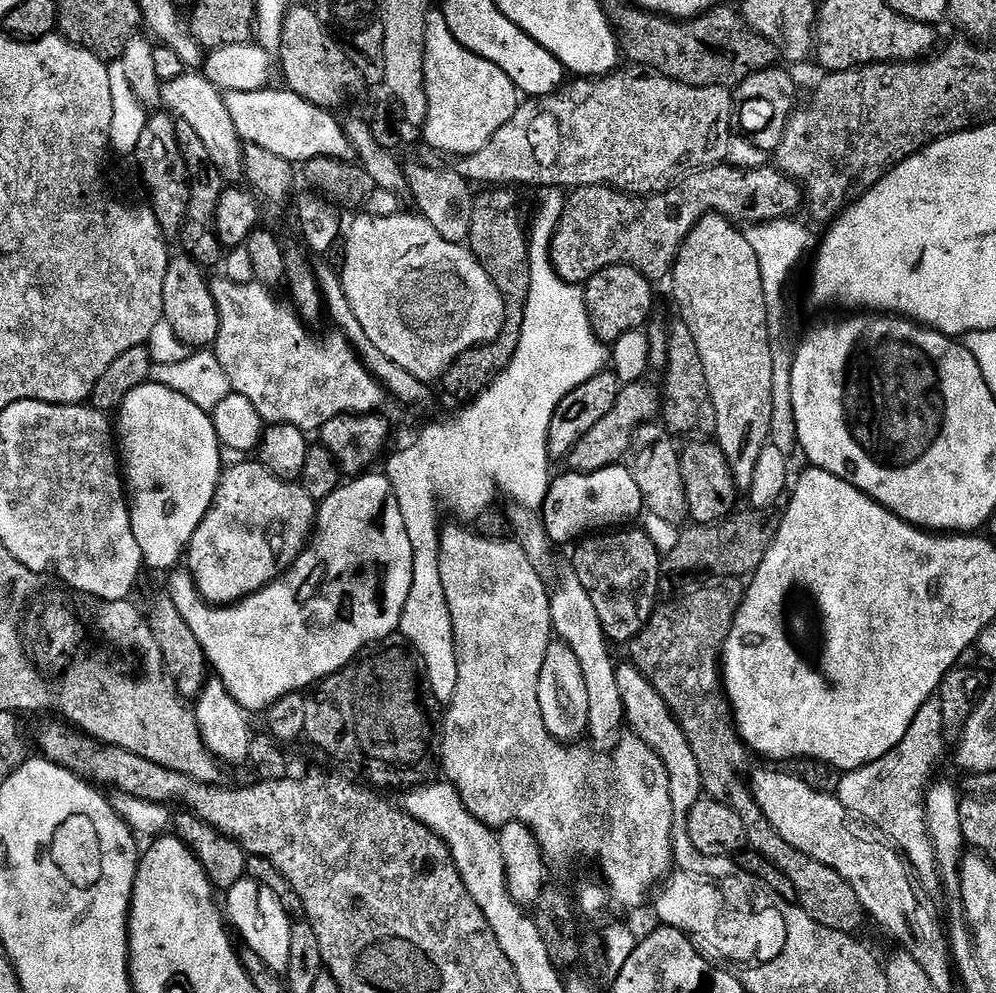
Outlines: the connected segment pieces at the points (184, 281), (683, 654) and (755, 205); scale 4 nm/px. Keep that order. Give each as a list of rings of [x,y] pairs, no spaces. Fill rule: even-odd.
[[[183,254],[173,255],[166,266],[166,282],[162,282],[162,310],[164,311],[163,321],[168,323],[170,330],[175,334],[181,344],[189,350],[208,350],[213,347],[218,338],[218,306],[214,302],[212,285],[205,269],[195,264],[189,256]]]
[[[724,578],[713,588],[700,588],[697,592],[692,592],[689,596],[684,596],[681,600],[676,600],[673,604],[661,603],[653,612],[652,617],[648,619],[643,630],[630,641],[632,648],[631,663],[636,665],[645,678],[652,683],[654,690],[666,702],[666,706],[672,711],[672,717],[679,722],[680,729],[686,734],[690,742],[690,750],[694,750],[694,758],[698,760],[698,770],[702,776],[702,786],[704,792],[711,799],[718,801],[720,804],[730,806],[738,814],[738,818],[744,823],[744,835],[746,844],[751,851],[762,854],[786,878],[790,878],[790,883],[794,885],[796,891],[796,904],[814,922],[826,926],[830,930],[847,932],[849,934],[859,933],[859,928],[866,921],[864,907],[858,902],[858,894],[844,879],[834,870],[822,866],[822,862],[814,862],[806,854],[794,850],[784,839],[766,822],[762,810],[756,805],[756,799],[752,796],[752,789],[740,775],[744,772],[744,767],[748,764],[750,753],[748,748],[740,739],[740,733],[736,731],[736,722],[732,718],[732,706],[728,702],[728,695],[724,693],[722,683],[722,657],[724,654],[724,643],[732,629],[734,618],[738,614],[740,604],[744,600],[745,581],[740,578]]]
[[[727,163],[717,164],[715,168],[702,168],[683,177],[675,186],[669,187],[667,192],[657,192],[655,196],[647,198],[637,198],[607,186],[577,188],[565,199],[564,213],[552,238],[552,265],[568,284],[583,285],[598,270],[619,264],[634,266],[634,270],[641,272],[648,280],[659,282],[663,276],[665,279],[671,273],[684,239],[703,216],[715,214],[733,222],[749,220],[747,223],[753,226],[795,217],[799,208],[801,211],[800,185],[775,166],[742,169],[733,168]]]

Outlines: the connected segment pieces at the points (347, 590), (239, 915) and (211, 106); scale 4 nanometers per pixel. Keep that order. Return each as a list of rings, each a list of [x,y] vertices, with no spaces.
[[[357,475],[355,478],[349,479],[352,480],[349,484],[347,481],[343,486],[334,489],[325,500],[319,501],[314,531],[300,557],[273,584],[267,584],[261,592],[247,596],[239,604],[213,606],[208,601],[203,600],[187,567],[177,567],[167,577],[169,580],[166,595],[173,600],[179,613],[182,614],[182,618],[185,619],[186,625],[190,626],[194,636],[201,643],[205,658],[214,676],[225,684],[225,688],[233,696],[234,702],[240,704],[245,713],[252,714],[252,712],[260,711],[263,713],[270,709],[272,704],[278,703],[284,695],[289,695],[292,692],[303,693],[307,690],[306,688],[310,687],[309,689],[311,689],[313,686],[319,685],[320,681],[327,676],[333,676],[365,650],[387,640],[399,629],[402,610],[406,606],[406,598],[410,598],[410,586],[414,582],[414,546],[410,546],[410,534],[406,534],[406,522],[402,522],[402,510],[398,506],[398,496],[394,494],[392,483],[388,481],[387,475],[372,475]]]
[[[245,878],[226,892],[226,898],[228,898],[227,919],[233,929],[236,927],[240,931],[240,936],[248,943],[249,950],[270,971],[280,972],[280,974],[287,973],[290,960],[290,930],[293,921],[288,920],[288,912],[284,909],[283,902],[276,897],[275,890],[259,884],[256,880]]]
[[[185,72],[176,79],[166,80],[160,86],[161,103],[179,120],[184,120],[197,131],[198,138],[205,143],[210,160],[224,172],[227,179],[243,173],[244,142],[230,118],[223,102],[223,93],[201,73]]]

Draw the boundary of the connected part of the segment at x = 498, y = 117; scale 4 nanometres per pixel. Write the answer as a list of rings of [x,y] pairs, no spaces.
[[[440,10],[429,12],[426,22],[424,89],[428,99],[428,117],[422,125],[424,140],[440,152],[449,152],[452,158],[469,156],[482,150],[482,146],[486,146],[486,142],[490,142],[490,138],[494,138],[494,134],[498,134],[498,130],[506,126],[506,122],[510,122],[510,118],[516,113],[518,91],[514,82],[493,62],[488,62],[462,47],[450,32],[446,18]]]

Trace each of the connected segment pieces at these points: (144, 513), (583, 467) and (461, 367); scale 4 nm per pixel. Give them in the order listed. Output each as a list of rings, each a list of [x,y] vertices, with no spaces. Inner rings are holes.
[[[151,382],[126,394],[114,420],[114,432],[122,445],[122,476],[126,481],[126,495],[132,509],[132,529],[134,538],[138,540],[138,550],[142,552],[149,569],[157,568],[167,573],[185,559],[190,538],[194,538],[194,530],[198,530],[202,518],[206,518],[214,502],[222,475],[220,438],[209,413],[194,406],[190,398],[182,398],[182,394]]]
[[[637,382],[626,384],[621,387],[618,394],[618,402],[614,402],[614,410],[602,418],[602,422],[597,422],[593,428],[582,437],[582,442],[578,442],[566,457],[566,464],[574,472],[593,472],[608,468],[612,464],[620,464],[623,456],[629,455],[634,444],[636,432],[644,424],[651,424],[661,415],[662,412],[662,392],[659,387],[652,384]]]
[[[496,186],[491,190],[475,197],[472,202],[472,217],[470,218],[470,230],[466,237],[466,244],[470,251],[476,255],[482,270],[490,274],[494,286],[498,286],[498,294],[502,294],[502,306],[504,307],[504,321],[502,330],[498,338],[493,341],[486,341],[477,348],[466,350],[459,358],[448,367],[448,371],[442,377],[442,385],[452,396],[464,400],[460,402],[471,402],[476,399],[480,393],[487,390],[488,385],[492,383],[495,377],[500,376],[510,366],[514,354],[518,350],[518,342],[522,334],[522,322],[524,321],[524,311],[526,302],[530,298],[530,250],[528,249],[528,238],[530,235],[530,216],[524,213],[524,204],[520,201],[519,191],[509,190],[504,186]]]

